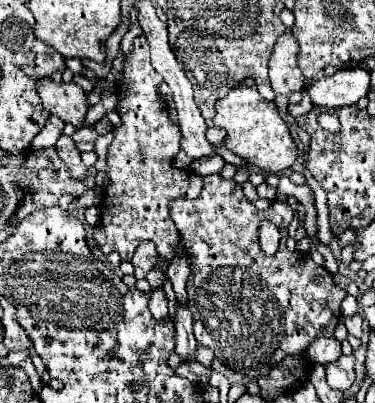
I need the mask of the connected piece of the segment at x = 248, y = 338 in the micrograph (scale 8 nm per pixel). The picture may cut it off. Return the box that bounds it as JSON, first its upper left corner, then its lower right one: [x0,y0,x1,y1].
[168,174,346,378]

